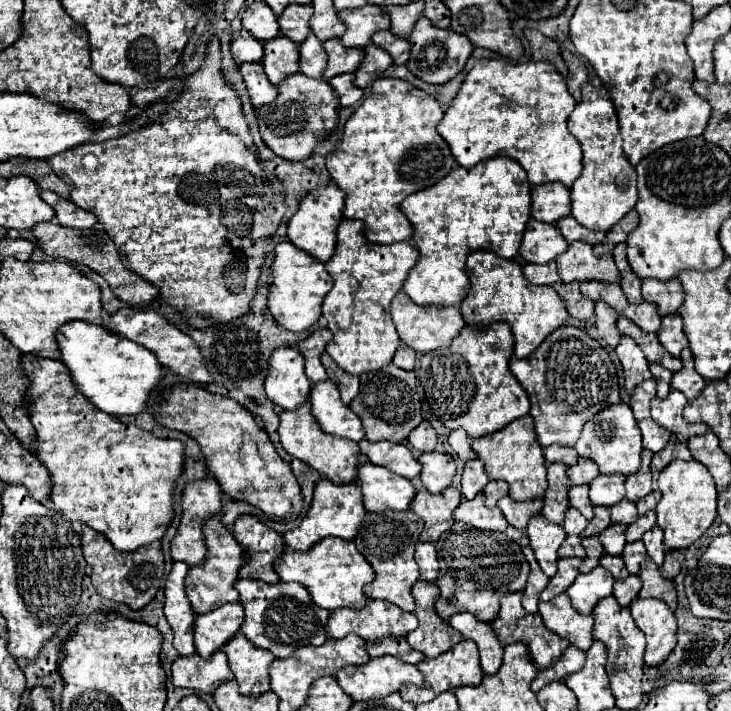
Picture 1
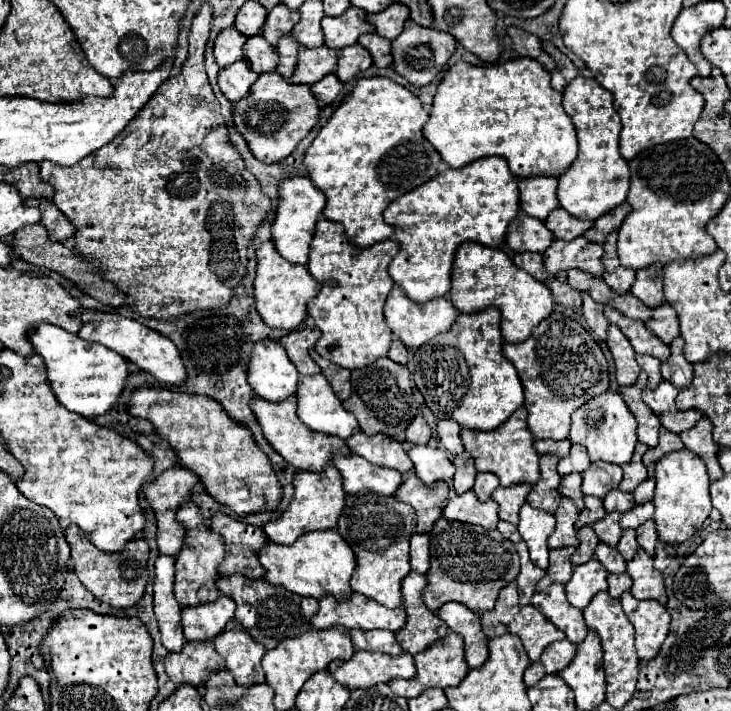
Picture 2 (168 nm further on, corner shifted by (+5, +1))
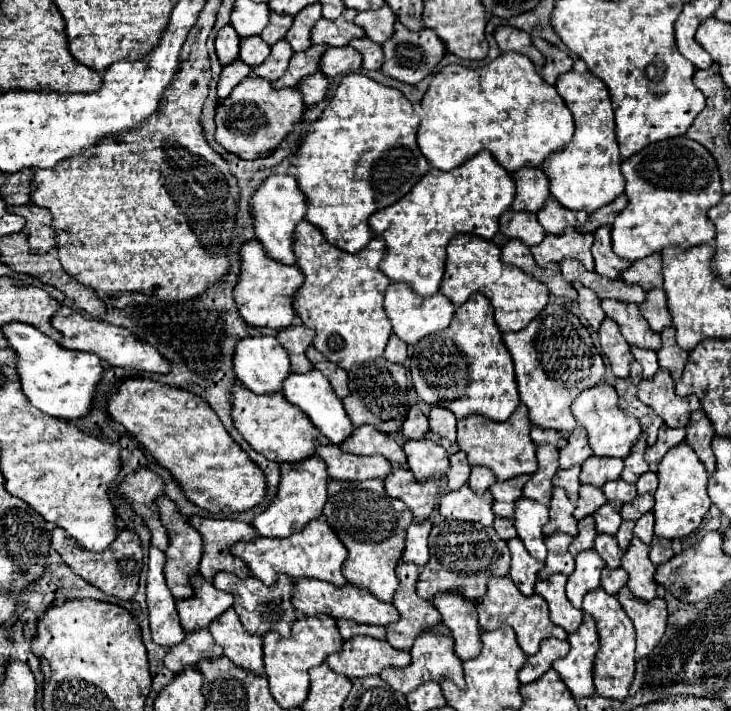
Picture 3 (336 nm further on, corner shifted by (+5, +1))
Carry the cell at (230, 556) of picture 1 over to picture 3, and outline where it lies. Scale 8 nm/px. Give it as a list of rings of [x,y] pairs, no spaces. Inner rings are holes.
[[[159,496],[159,500],[155,500],[157,506],[159,506],[159,518],[161,518],[161,524],[167,528],[167,534],[169,534],[169,546],[165,550],[165,556],[167,556],[167,562],[165,562],[165,568],[163,568],[163,574],[165,574],[165,582],[171,590],[171,594],[177,598],[177,600],[183,600],[183,598],[189,598],[193,594],[191,586],[189,586],[189,574],[197,572],[199,568],[199,560],[201,560],[201,554],[203,554],[203,542],[201,542],[201,536],[199,532],[187,522],[187,518],[183,518],[179,512],[177,512],[177,506],[175,502],[171,502],[167,496]]]

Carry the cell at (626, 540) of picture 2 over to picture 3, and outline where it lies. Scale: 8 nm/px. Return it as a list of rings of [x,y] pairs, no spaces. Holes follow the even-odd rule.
[[[623,520],[621,526],[619,526],[619,532],[615,534],[615,538],[617,538],[617,542],[619,542],[619,546],[621,546],[623,550],[627,548],[627,544],[629,544],[631,538],[633,538],[633,526],[635,526],[635,522]]]

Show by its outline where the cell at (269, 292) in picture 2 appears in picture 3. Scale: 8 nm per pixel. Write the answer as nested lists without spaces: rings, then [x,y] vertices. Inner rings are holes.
[[[247,240],[241,250],[241,274],[235,284],[235,304],[241,318],[255,328],[287,328],[293,324],[295,310],[291,308],[293,294],[303,284],[303,274],[297,266],[283,266],[271,260],[257,240]]]

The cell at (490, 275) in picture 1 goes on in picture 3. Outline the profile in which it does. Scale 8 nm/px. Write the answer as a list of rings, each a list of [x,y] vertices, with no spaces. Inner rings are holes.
[[[459,234],[447,246],[445,276],[441,282],[441,294],[445,294],[455,306],[461,306],[473,292],[483,292],[495,308],[495,320],[501,332],[525,328],[547,304],[549,290],[533,276],[521,272],[511,264],[501,262],[501,250],[475,234]]]

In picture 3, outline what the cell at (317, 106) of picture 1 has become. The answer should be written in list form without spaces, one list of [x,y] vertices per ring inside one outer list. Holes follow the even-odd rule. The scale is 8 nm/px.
[[[249,76],[227,96],[221,100],[215,112],[215,140],[227,152],[243,158],[255,160],[261,156],[269,156],[279,142],[301,122],[303,118],[303,94],[299,88],[281,88],[273,90],[267,80],[259,80],[257,76]]]

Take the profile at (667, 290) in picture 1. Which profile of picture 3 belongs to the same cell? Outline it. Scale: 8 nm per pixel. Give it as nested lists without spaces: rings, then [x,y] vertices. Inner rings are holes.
[[[655,252],[643,260],[635,260],[623,274],[621,278],[627,284],[637,284],[645,292],[651,288],[661,288],[663,286],[663,276],[661,276],[661,254]]]

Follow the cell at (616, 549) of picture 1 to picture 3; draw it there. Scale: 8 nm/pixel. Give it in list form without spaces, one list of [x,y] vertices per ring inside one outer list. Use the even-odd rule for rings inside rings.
[[[611,500],[611,502],[605,502],[605,504],[593,514],[595,526],[597,526],[597,532],[599,532],[599,534],[613,534],[613,536],[615,536],[619,524],[621,524],[619,510],[621,510],[621,502]]]

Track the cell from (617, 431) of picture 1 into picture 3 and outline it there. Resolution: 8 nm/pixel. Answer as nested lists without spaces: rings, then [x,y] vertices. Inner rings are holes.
[[[601,380],[599,384],[587,388],[581,392],[573,404],[571,404],[575,420],[587,428],[589,434],[589,444],[593,448],[595,456],[613,456],[613,458],[627,458],[627,452],[631,450],[631,444],[637,440],[641,434],[639,420],[635,416],[625,414],[619,404],[617,404],[617,392],[611,384]]]

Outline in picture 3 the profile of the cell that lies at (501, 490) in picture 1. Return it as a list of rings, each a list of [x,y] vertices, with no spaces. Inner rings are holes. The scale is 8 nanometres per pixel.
[[[475,466],[475,468],[471,468],[469,488],[471,488],[477,496],[481,496],[483,492],[487,492],[487,488],[489,488],[495,480],[497,480],[497,478],[495,478],[495,474],[493,474],[489,468],[479,468],[479,466]]]

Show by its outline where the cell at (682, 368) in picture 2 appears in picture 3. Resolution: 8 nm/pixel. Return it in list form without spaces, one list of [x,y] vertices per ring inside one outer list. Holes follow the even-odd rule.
[[[673,326],[663,328],[661,338],[663,338],[663,344],[661,344],[661,348],[657,350],[659,366],[663,366],[663,368],[667,368],[669,372],[673,372],[671,376],[673,376],[673,380],[677,382],[679,376],[683,374],[683,368],[685,368],[685,362],[687,362],[687,352],[677,346],[677,342],[675,342],[675,328],[673,328]]]

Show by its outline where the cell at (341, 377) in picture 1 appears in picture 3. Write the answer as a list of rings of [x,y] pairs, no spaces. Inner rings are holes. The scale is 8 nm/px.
[[[309,346],[305,354],[307,354],[307,358],[311,360],[313,368],[317,368],[321,374],[327,376],[327,380],[331,382],[335,394],[337,394],[339,398],[345,398],[347,392],[349,392],[349,386],[347,386],[347,372],[345,372],[343,368],[339,368],[337,364],[329,362],[329,360],[327,360],[321,352],[317,352],[313,346]]]

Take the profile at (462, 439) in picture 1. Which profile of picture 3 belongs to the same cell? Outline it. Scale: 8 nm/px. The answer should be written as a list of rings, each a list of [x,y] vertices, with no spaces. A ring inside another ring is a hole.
[[[431,406],[429,412],[429,430],[449,442],[455,442],[455,416],[451,410],[447,408],[439,408],[439,406]]]

